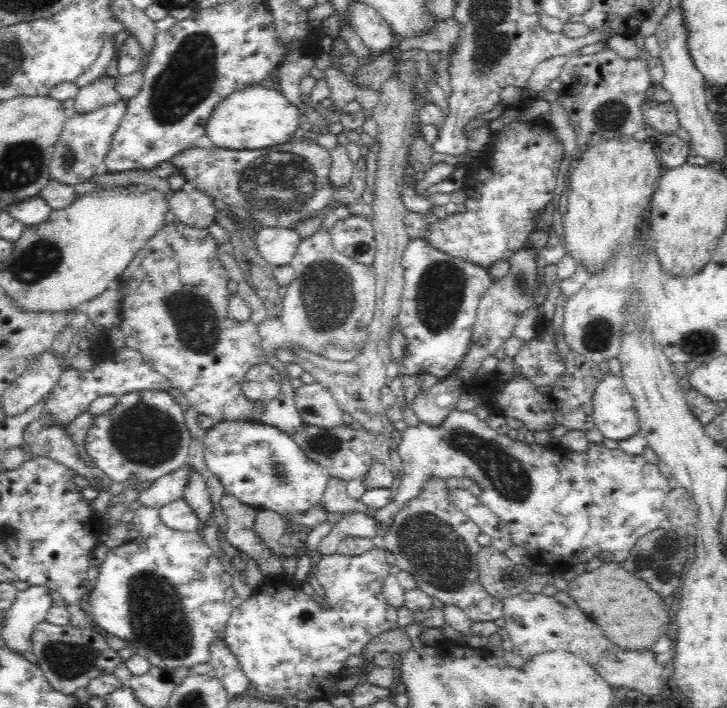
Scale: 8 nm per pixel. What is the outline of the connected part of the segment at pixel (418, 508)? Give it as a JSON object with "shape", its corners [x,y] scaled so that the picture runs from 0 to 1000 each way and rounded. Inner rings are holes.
{"shape":[[[589,675],[575,695],[572,703],[567,703],[547,719],[541,736],[527,754],[527,771],[539,794],[546,795],[550,805],[568,811],[574,831],[586,836],[591,843],[600,843],[609,853],[622,853],[638,862],[649,879],[674,879],[691,871],[691,850],[666,835],[666,828],[656,819],[657,804],[655,801],[655,784],[657,757],[660,749],[645,730],[635,726],[616,706],[616,691],[611,679],[604,675]]]}

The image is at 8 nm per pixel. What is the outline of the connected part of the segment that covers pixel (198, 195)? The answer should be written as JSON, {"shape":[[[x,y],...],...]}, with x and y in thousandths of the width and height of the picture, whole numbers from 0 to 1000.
{"shape":[[[268,267],[257,275],[246,268],[239,270],[235,277],[230,277],[230,284],[241,311],[253,319],[278,325],[294,314],[294,282]]]}

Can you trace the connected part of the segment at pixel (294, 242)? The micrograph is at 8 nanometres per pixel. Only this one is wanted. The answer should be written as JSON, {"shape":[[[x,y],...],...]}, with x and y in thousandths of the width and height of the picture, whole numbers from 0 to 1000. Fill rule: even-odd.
{"shape":[[[360,321],[351,329],[351,352],[373,376],[398,374],[414,340],[404,325]]]}

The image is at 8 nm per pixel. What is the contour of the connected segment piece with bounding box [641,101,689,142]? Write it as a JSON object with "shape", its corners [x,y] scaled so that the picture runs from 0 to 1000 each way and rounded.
{"shape":[[[901,143],[883,147],[887,177],[891,177],[911,189],[933,191],[938,199],[946,201],[948,192],[941,181],[933,174],[930,154],[923,145],[905,147]]]}

